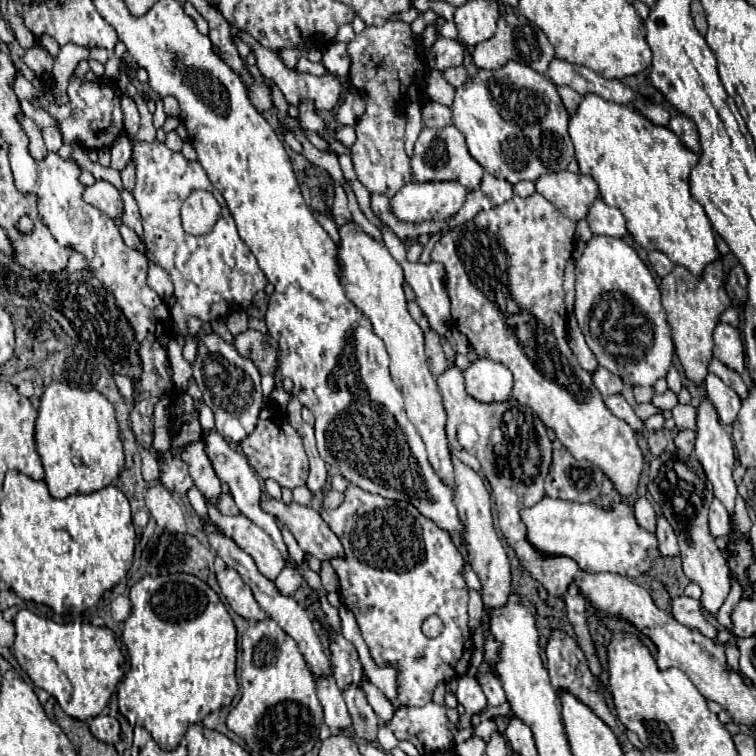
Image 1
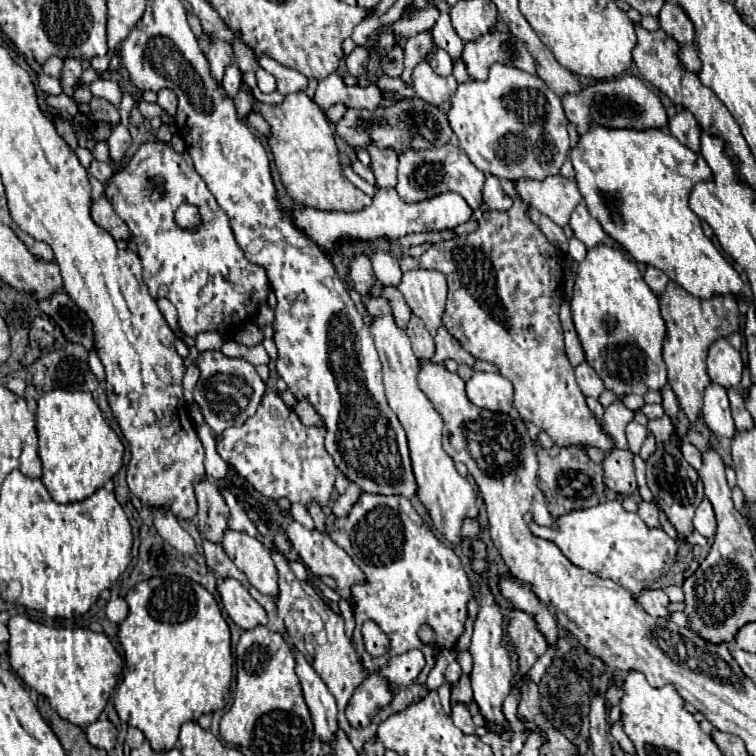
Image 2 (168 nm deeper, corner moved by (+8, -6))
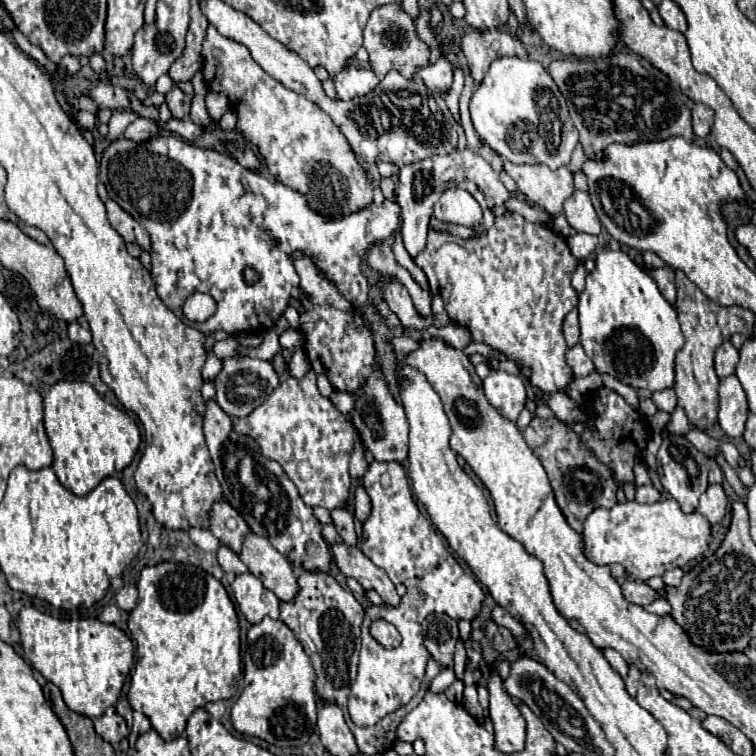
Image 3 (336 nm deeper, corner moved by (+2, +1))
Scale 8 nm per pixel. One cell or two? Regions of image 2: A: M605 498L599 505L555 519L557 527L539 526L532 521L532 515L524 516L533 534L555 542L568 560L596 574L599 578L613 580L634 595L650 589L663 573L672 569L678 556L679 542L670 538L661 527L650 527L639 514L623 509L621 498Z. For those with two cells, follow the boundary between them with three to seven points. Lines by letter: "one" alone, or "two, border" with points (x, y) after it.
A: one

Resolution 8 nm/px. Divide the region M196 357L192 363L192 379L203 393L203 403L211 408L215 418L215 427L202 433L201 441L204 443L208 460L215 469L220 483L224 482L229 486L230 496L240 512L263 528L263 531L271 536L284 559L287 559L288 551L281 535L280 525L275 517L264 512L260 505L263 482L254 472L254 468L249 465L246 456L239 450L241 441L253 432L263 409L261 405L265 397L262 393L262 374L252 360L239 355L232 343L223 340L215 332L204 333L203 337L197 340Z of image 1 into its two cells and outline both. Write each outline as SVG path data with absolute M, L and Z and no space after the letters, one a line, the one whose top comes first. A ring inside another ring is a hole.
M215 332L204 333L197 340L196 357L192 363L192 379L203 393L203 403L213 412L217 432L231 446L239 448L241 441L253 432L263 409L262 374L252 360L239 355L232 343Z
M213 427L212 430L203 431L201 441L204 443L205 453L211 462L212 468L215 469L217 478L219 478L220 483L224 482L229 486L230 496L235 501L237 508L239 508L240 512L244 514L246 518L249 518L251 522L263 528L263 531L267 532L268 536L271 536L275 547L280 550L284 559L287 559L288 551L284 543L284 537L281 535L280 525L278 525L278 521L276 521L275 517L264 512L260 505L260 498L263 493L263 482L254 472L254 468L249 465L246 456L243 455L239 448L231 446L231 444L217 432L215 427Z

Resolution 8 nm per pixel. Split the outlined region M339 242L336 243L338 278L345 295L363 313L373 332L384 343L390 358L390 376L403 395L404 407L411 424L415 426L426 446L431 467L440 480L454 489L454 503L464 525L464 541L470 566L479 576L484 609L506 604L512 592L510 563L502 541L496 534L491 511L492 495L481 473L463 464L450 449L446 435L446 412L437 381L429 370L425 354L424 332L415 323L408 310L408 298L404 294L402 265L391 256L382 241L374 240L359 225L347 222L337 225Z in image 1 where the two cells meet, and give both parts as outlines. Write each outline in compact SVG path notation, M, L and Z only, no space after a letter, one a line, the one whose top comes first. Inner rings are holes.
M356 222L337 225L337 230L340 238L336 243L338 278L345 295L369 320L373 332L384 343L390 358L390 376L403 395L407 417L426 446L431 467L437 472L440 480L453 488L454 469L450 458L452 450L445 431L446 412L437 381L427 364L424 332L408 310L408 298L405 297L403 289L403 267L391 256L384 242L371 238Z
M454 452L450 453L454 469L454 503L464 525L464 541L469 555L470 566L479 576L483 588L480 590L484 609L497 608L506 604L509 593L512 592L510 563L502 541L496 534L491 511L493 509L492 495L481 473L463 464Z

